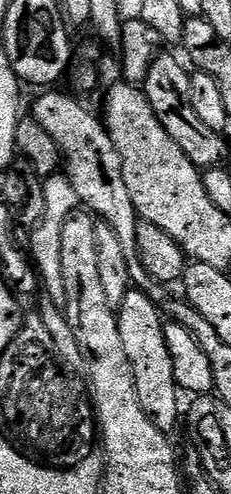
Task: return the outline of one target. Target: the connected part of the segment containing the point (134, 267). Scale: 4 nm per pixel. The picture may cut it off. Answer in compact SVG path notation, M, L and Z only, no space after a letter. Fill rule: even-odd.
M42 91L38 98L34 101L34 110L32 116L36 123L40 123L40 127L44 127L44 131L48 131L48 135L52 135L52 139L56 139L56 147L60 154L61 164L64 166L64 174L70 181L73 190L76 191L79 202L98 221L108 223L108 227L112 227L112 231L116 231L116 239L120 239L120 247L124 247L124 259L128 259L128 275L131 282L137 288L146 291L151 288L152 282L148 271L142 265L142 260L138 254L138 244L136 243L136 231L138 230L139 215L136 207L132 203L132 195L128 195L128 183L124 183L124 175L122 174L122 157L116 151L116 147L112 143L110 133L107 131L105 124L101 120L98 121L77 101L77 96L69 97L66 93L50 93L54 91Z

